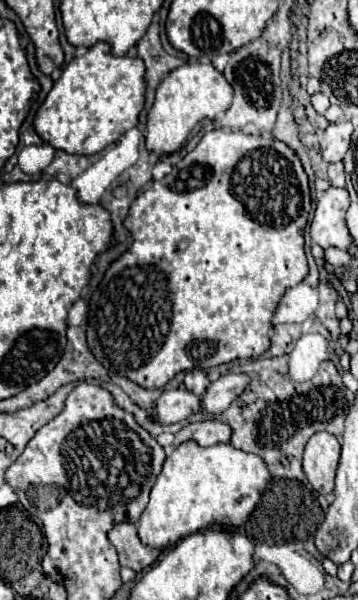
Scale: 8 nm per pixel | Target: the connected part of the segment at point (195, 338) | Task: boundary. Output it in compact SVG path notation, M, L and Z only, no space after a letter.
M214 129L208 131L194 151L190 151L174 169L160 181L154 181L150 189L142 191L130 207L130 215L126 219L126 227L132 233L132 247L116 259L104 275L102 285L94 291L90 299L90 317L88 317L88 347L92 349L94 357L116 371L118 375L126 375L134 383L142 385L144 389L160 389L170 379L174 379L180 371L190 369L210 369L222 363L230 363L234 359L246 357L260 357L272 345L270 331L272 331L272 317L280 299L284 297L286 289L302 283L308 275L308 261L304 253L304 229L308 223L308 215L312 209L312 195L308 185L308 175L300 163L300 157L292 147L278 139L264 139L260 135L248 135L242 131L226 131Z

